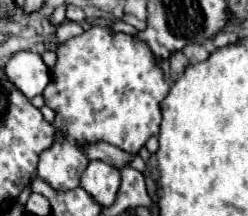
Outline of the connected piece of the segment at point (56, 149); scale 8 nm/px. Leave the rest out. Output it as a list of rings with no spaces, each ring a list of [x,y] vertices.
[[[92,26],[82,36],[76,36],[64,44],[58,44],[58,62],[52,68],[52,80],[44,90],[46,104],[56,112],[56,142],[52,148],[40,154],[38,176],[52,184],[58,192],[66,192],[78,186],[80,172],[86,168],[88,158],[82,154],[78,146],[86,146],[90,142],[104,140],[112,146],[118,146],[124,152],[136,154],[150,136],[156,136],[160,130],[160,102],[166,98],[170,86],[164,80],[160,66],[156,64],[150,48],[144,42],[132,40],[130,34],[112,34],[110,28]]]

